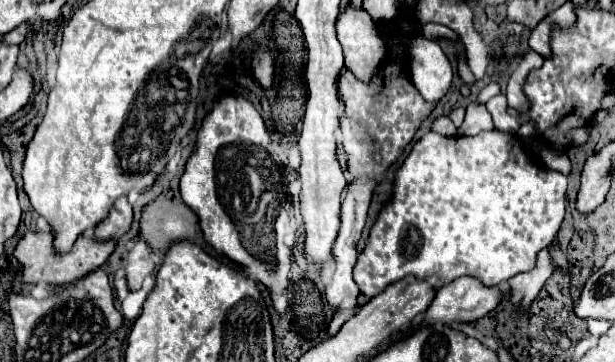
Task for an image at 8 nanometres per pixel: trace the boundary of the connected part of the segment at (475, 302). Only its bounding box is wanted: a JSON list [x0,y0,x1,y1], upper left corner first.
[421,278,501,322]

